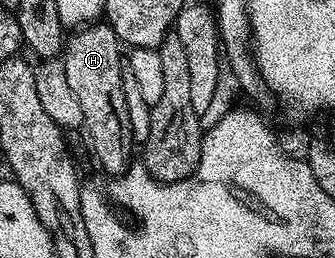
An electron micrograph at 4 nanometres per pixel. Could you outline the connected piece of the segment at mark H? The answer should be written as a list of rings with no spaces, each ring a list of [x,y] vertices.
[[[96,22],[72,31],[66,37],[61,59],[65,78],[81,106],[82,131],[87,131],[91,152],[95,160],[111,178],[122,175],[133,163],[131,151],[137,148],[133,130],[129,126],[129,106],[123,89],[124,53],[119,53],[121,41],[110,24]]]

